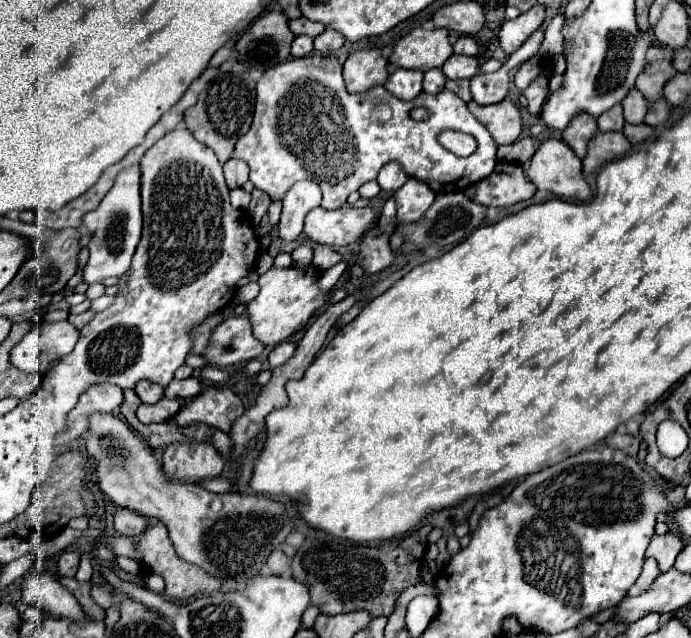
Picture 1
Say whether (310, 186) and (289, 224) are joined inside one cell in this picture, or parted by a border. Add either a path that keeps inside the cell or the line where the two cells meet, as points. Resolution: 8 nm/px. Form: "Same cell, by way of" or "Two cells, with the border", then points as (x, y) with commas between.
Same cell, by way of (304, 209)

